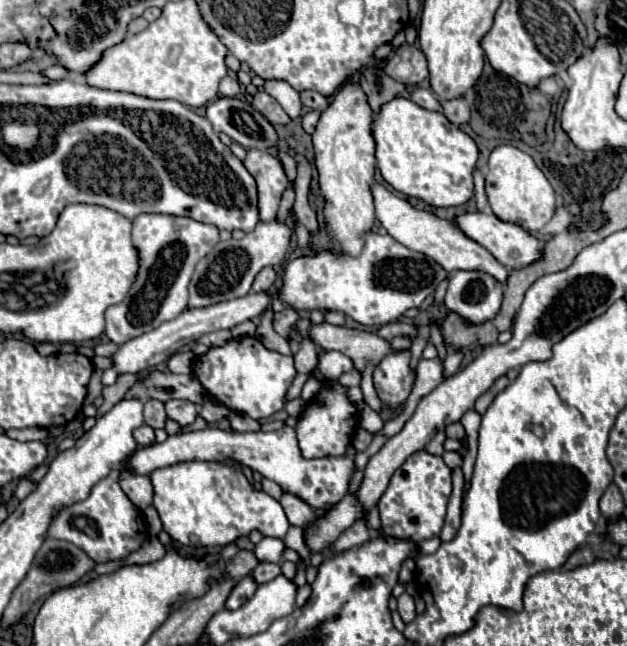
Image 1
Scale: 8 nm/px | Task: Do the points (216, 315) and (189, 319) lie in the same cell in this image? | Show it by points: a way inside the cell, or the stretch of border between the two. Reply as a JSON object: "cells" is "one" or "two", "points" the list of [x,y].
{"cells":"one","points":[[203,317]]}

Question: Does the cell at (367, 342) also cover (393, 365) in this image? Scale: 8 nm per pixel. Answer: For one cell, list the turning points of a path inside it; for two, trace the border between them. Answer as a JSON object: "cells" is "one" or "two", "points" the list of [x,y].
{"cells":"two","points":[[383,407],[382,401],[378,398],[373,385],[373,373],[376,366],[379,366],[382,358],[387,357],[388,354],[397,353],[397,351]]}

